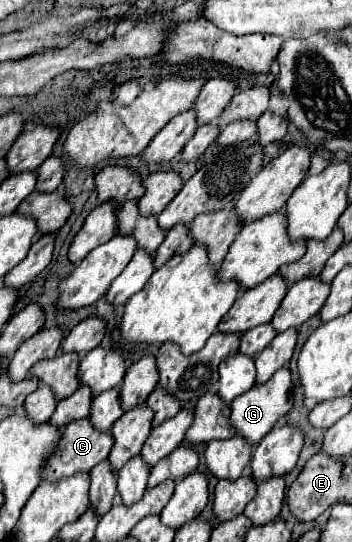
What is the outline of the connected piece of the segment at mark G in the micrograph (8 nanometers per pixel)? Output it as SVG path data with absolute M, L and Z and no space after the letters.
M288 367L278 369L266 383L262 385L254 385L252 389L248 389L246 393L242 393L240 397L236 397L232 401L232 425L236 427L238 435L242 435L246 441L250 441L252 445L258 445L262 441L262 437L276 427L278 419L284 417L290 409L290 387L292 387L292 373Z

